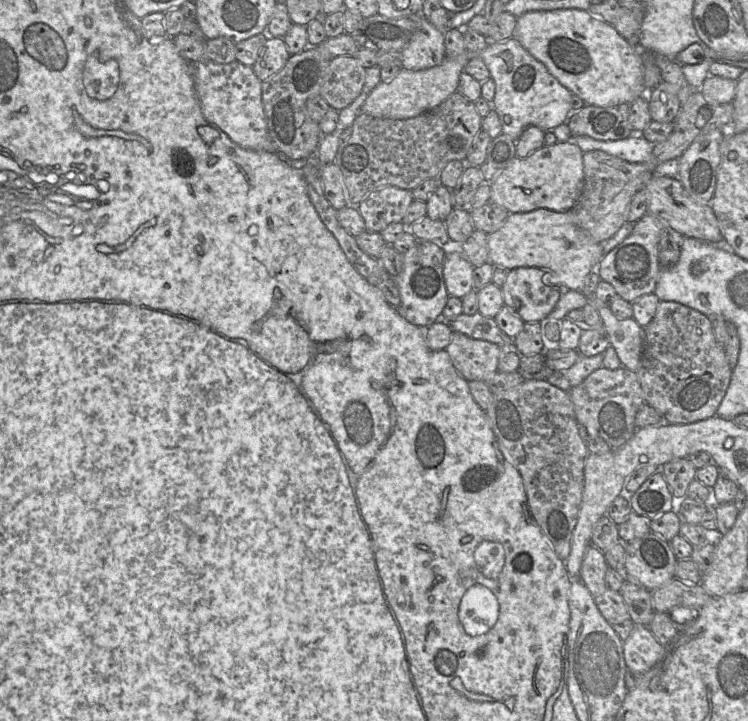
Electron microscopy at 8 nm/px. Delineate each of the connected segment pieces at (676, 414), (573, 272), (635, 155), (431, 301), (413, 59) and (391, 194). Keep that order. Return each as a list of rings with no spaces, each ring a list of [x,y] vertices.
[[[660,301],[653,319],[644,327],[641,365],[636,373],[645,404],[657,410],[666,423],[690,424],[716,415],[729,386],[732,369],[706,315],[678,302]]]
[[[539,208],[530,212],[510,213],[505,224],[488,236],[488,261],[495,267],[508,270],[537,267],[549,272],[552,276],[550,283],[564,290],[583,292],[585,278],[596,270],[604,255],[602,245],[573,222],[571,211]]]
[[[636,131],[622,140],[601,141],[588,136],[571,136],[568,142],[576,144],[584,153],[600,150],[630,163],[648,162],[655,145],[646,140],[642,132]]]
[[[416,238],[415,243],[403,255],[401,272],[394,277],[400,293],[397,311],[404,319],[418,327],[428,327],[442,319],[442,311],[449,298],[443,276],[447,249],[447,245]]]
[[[422,14],[410,15],[408,17],[414,19],[417,29],[409,44],[401,51],[402,68],[419,71],[441,64],[446,58],[443,32],[439,31],[432,24],[430,24]]]
[[[384,186],[371,191],[357,205],[369,232],[381,232],[389,224],[402,222],[414,201],[411,190]]]

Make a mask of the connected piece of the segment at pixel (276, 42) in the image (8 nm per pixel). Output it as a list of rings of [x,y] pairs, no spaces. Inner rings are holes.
[[[269,36],[252,65],[254,73],[260,81],[264,81],[276,74],[285,65],[289,56],[284,38]]]

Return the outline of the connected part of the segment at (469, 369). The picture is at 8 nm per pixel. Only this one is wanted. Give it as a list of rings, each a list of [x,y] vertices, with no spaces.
[[[453,332],[450,344],[445,348],[458,374],[466,381],[485,381],[498,371],[498,362],[503,349],[486,340],[474,339],[464,334]]]

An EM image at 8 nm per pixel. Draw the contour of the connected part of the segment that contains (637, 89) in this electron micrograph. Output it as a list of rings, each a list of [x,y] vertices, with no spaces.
[[[559,9],[553,11],[529,11],[521,15],[516,20],[513,37],[526,49],[535,59],[545,65],[547,70],[572,94],[581,98],[586,105],[598,107],[612,107],[619,104],[631,104],[639,97],[648,93],[644,85],[644,56],[638,46],[633,46],[627,42],[615,28],[599,17],[592,15],[588,10],[580,9]]]

